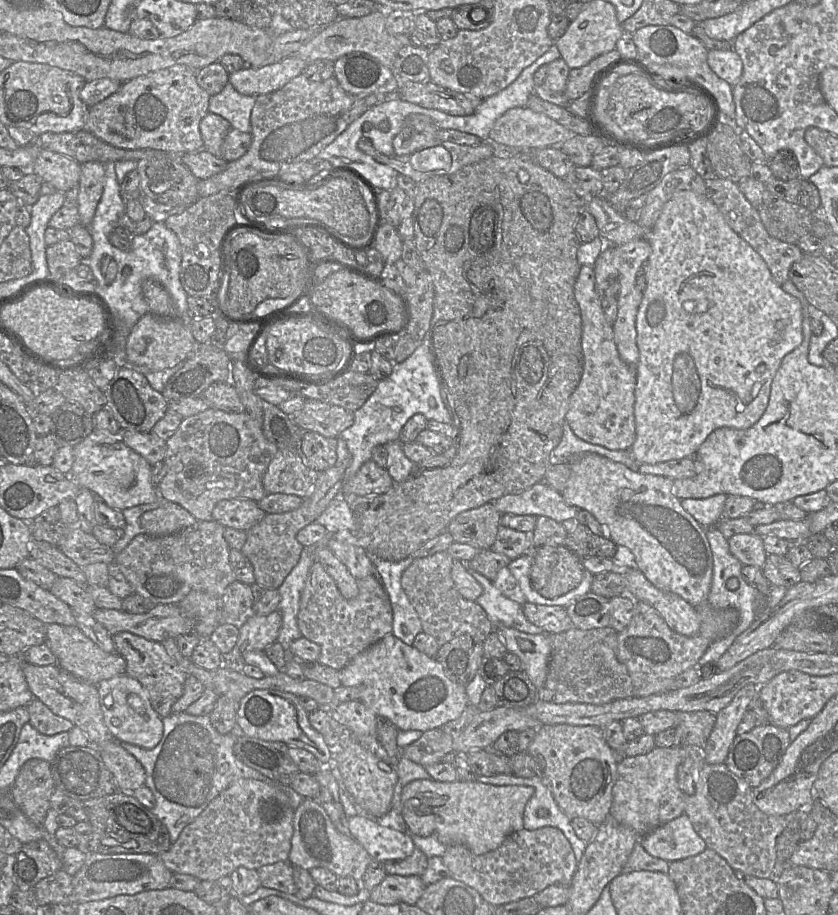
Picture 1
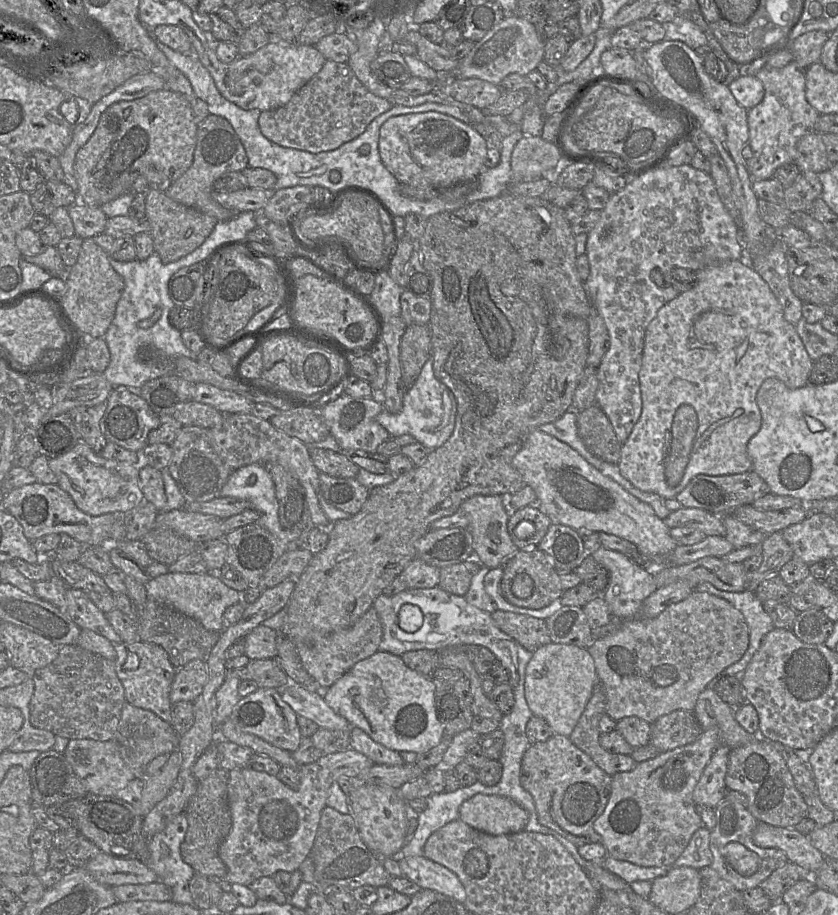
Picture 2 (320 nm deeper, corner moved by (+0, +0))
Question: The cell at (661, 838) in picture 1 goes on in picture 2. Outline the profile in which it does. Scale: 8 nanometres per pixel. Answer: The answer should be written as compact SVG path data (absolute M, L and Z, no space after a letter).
M702 826L691 837L689 844L675 861L674 867L702 869L710 866L713 856L709 847L710 831Z

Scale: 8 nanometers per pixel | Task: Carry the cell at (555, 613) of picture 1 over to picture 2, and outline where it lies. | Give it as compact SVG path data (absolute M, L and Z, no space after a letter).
M496 609L491 613L496 626L530 652L551 642L546 620Z

